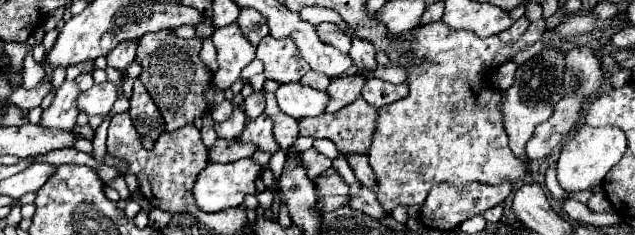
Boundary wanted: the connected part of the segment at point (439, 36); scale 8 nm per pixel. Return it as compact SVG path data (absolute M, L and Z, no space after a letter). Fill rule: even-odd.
M538 20L528 26L528 30L520 36L520 40L510 44L502 42L498 36L480 40L468 30L450 30L444 22L418 26L416 30L394 35L395 40L389 43L385 51L389 60L393 64L398 64L401 59L412 54L421 62L413 64L416 66L405 67L409 87L408 96L378 110L376 134L372 134L372 146L368 150L370 166L376 174L376 196L380 206L384 206L384 210L392 212L396 206L422 204L424 198L428 196L428 190L440 184L450 184L450 186L462 186L468 182L498 184L502 180L518 182L526 176L524 162L520 162L520 158L512 154L508 146L508 136L504 134L504 124L500 118L502 90L492 86L490 74L486 70L494 70L494 66L498 68L504 62L510 62L518 52L530 48L534 42L542 38L544 28L546 22ZM402 43L408 44L408 50L399 52L397 45Z

